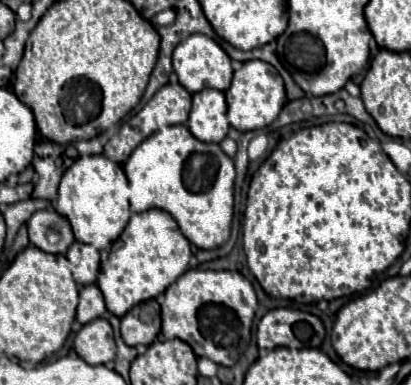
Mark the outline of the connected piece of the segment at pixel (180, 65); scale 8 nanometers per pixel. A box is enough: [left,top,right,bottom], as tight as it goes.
[173,33,233,93]

